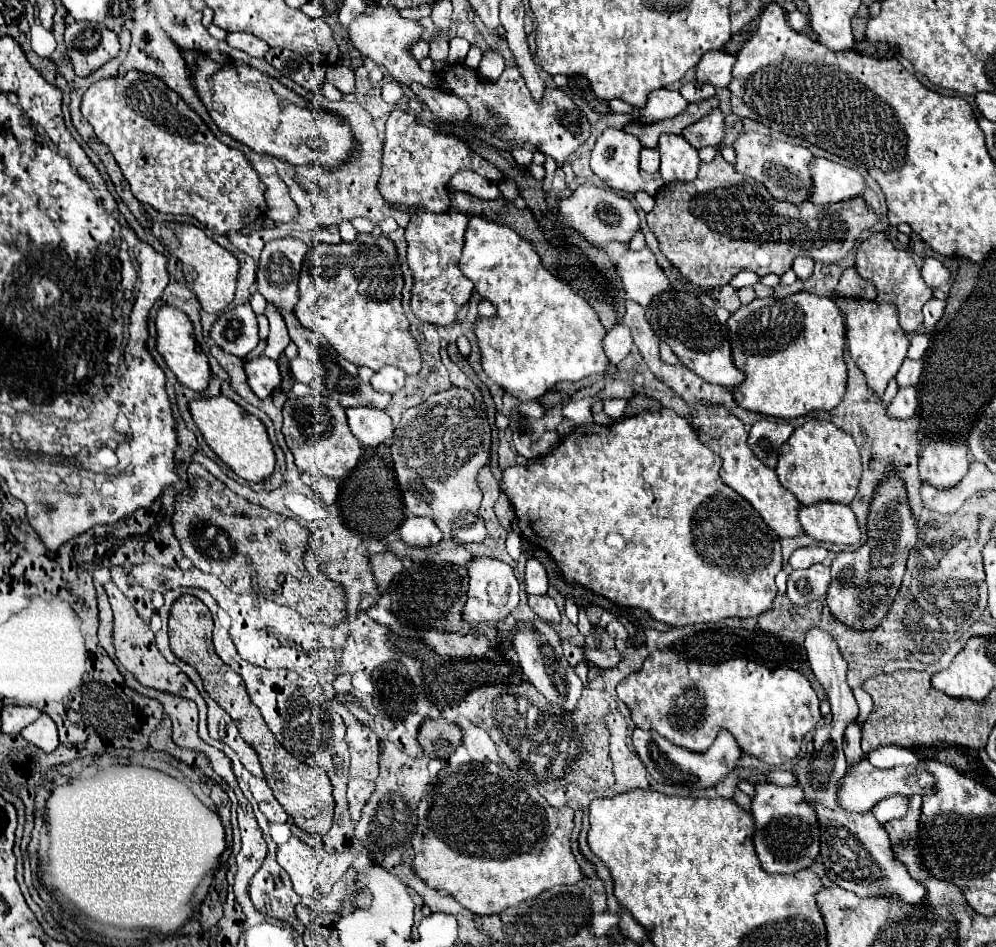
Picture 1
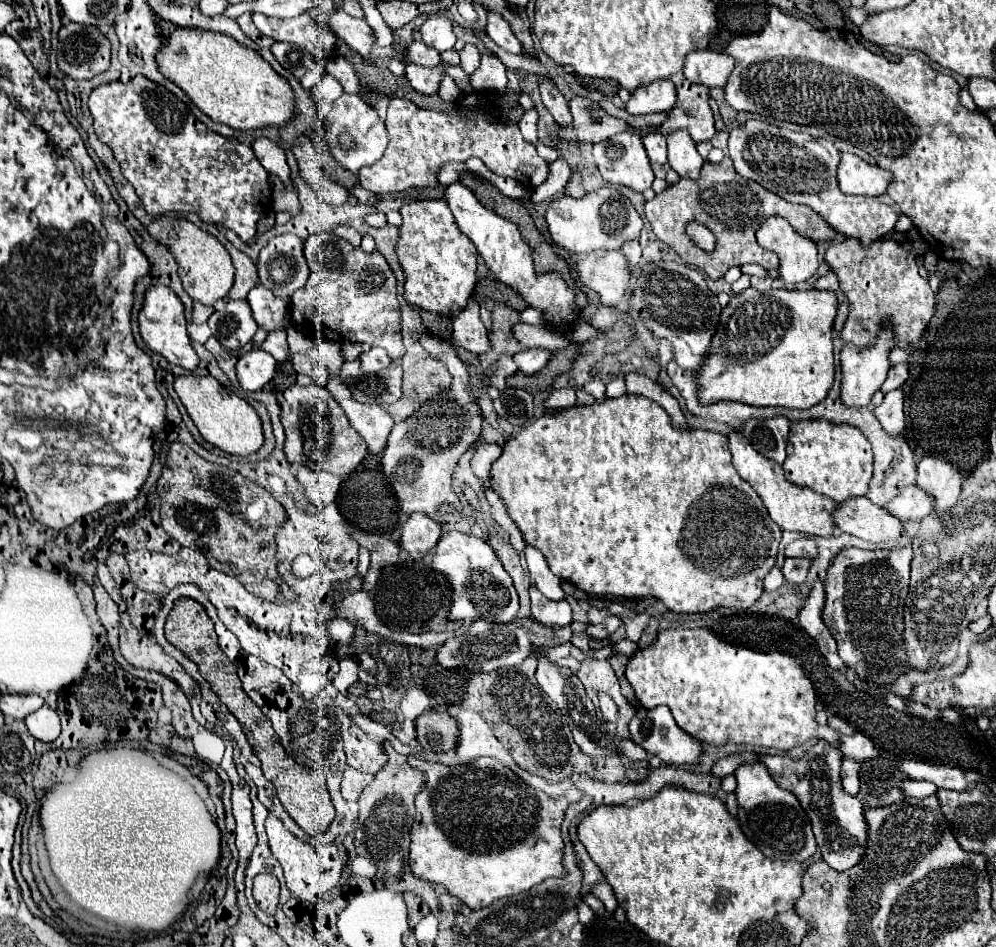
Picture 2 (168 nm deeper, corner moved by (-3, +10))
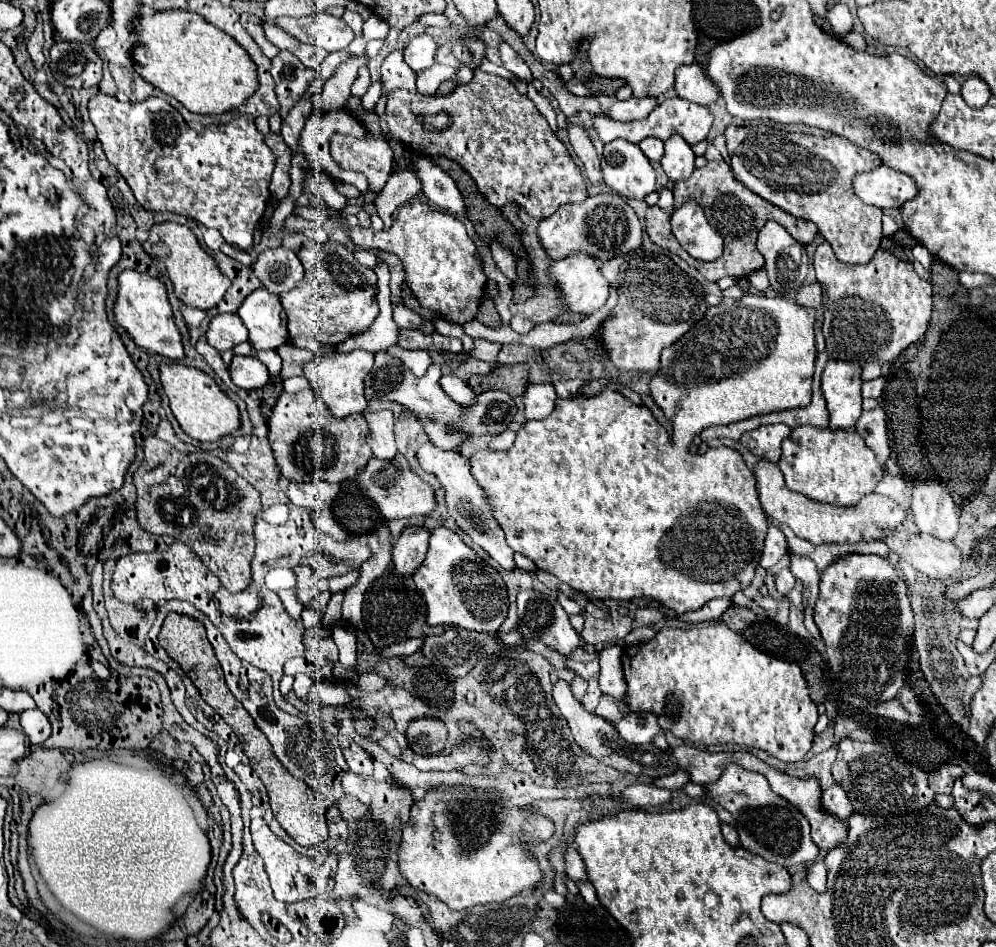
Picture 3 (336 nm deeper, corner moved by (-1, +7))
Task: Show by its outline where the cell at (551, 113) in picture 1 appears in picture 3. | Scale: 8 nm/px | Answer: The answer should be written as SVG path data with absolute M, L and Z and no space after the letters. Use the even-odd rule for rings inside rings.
M675 96L675 98L667 98L647 118L637 120L637 122L615 122L615 120L609 120L607 116L591 116L591 122L593 122L593 128L597 130L597 134L599 134L599 138L603 142L613 142L615 138L625 138L625 140L629 140L633 144L639 144L647 136L667 140L669 136L679 134L693 146L693 144L707 138L707 134L711 130L713 114L705 106L699 106L699 104L693 104L693 102L687 102L687 100L681 100L679 96Z

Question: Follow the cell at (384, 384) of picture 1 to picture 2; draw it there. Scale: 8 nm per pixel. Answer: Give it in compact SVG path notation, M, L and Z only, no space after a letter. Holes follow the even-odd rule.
M373 347L369 353L361 355L361 369L365 373L377 373L381 369L387 369L389 365L391 365L391 359L381 347Z

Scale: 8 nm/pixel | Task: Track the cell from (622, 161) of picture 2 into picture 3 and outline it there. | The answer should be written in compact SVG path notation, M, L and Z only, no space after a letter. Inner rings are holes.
M613 140L605 144L601 166L605 184L625 198L643 200L657 188L651 162L637 144L627 140Z

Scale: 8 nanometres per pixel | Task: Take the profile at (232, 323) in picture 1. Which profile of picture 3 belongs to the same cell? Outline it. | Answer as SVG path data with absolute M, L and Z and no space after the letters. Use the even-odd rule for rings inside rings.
M217 314L207 330L207 342L223 352L247 340L247 328L237 314Z

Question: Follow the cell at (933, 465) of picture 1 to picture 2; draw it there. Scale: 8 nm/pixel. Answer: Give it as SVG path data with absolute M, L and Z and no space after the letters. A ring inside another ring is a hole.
M927 455L917 465L917 485L937 499L937 513L951 509L961 493L963 477L959 469L935 455Z

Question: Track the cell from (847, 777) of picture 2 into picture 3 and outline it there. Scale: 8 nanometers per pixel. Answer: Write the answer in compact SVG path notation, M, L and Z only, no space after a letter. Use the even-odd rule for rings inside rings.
M837 784L823 790L821 804L823 804L823 810L831 812L831 816L835 816L837 820L847 820L853 814L853 808L851 808L851 802L849 802L845 790Z

